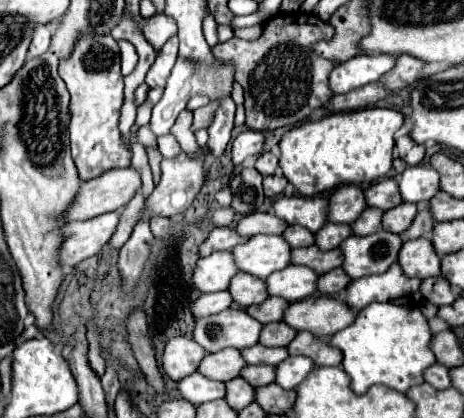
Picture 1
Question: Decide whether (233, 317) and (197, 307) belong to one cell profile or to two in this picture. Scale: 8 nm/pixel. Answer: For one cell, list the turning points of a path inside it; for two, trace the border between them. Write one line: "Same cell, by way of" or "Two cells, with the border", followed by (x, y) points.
Two cells, with the border (197, 319), (206, 316), (211, 316), (214, 314), (219, 314), (220, 312), (227, 310), (228, 308), (236, 306)

